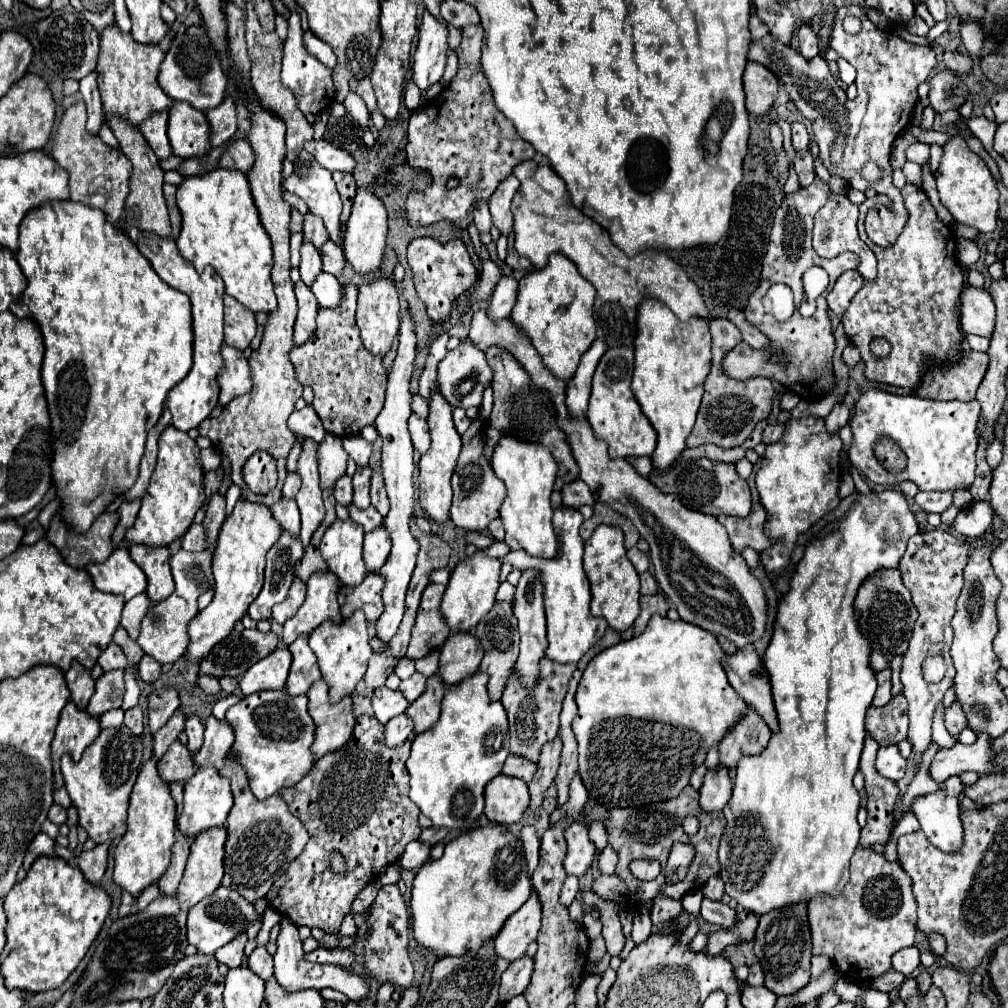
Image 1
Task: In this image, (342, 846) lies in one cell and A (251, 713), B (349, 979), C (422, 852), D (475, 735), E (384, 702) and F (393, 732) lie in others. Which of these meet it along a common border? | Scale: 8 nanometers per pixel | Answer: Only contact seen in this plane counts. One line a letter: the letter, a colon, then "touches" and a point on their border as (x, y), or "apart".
A: touches (300, 780)
B: touches (291, 920)
C: touches (405, 847)
D: touches (409, 779)
E: touches (378, 720)
F: touches (387, 745)

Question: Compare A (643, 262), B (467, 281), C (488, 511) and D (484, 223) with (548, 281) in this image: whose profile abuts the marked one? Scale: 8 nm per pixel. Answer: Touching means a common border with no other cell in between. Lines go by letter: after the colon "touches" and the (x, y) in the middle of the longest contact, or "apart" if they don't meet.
A: touches (583, 278)
B: apart
C: apart
D: apart

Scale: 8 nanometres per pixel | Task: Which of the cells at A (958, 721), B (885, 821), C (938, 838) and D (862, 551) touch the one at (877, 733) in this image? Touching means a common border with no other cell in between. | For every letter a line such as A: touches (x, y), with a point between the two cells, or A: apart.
A: apart
B: touches (874, 739)
C: apart
D: touches (864, 721)

